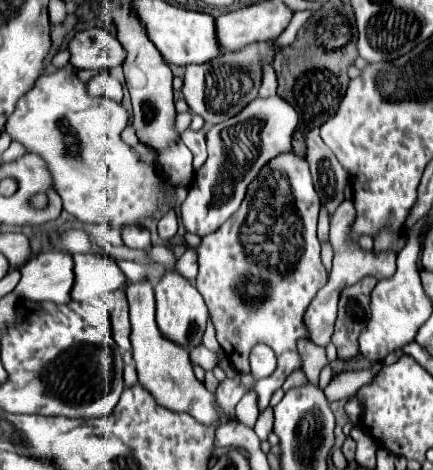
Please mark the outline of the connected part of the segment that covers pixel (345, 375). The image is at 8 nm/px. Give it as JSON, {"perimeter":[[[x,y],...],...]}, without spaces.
{"perimeter":[[[372,364],[370,368],[364,368],[364,370],[356,370],[356,372],[342,372],[338,374],[326,388],[324,388],[324,394],[330,402],[334,400],[342,400],[342,398],[350,398],[352,394],[356,394],[362,386],[370,384],[376,374],[380,372],[382,364]]]}

